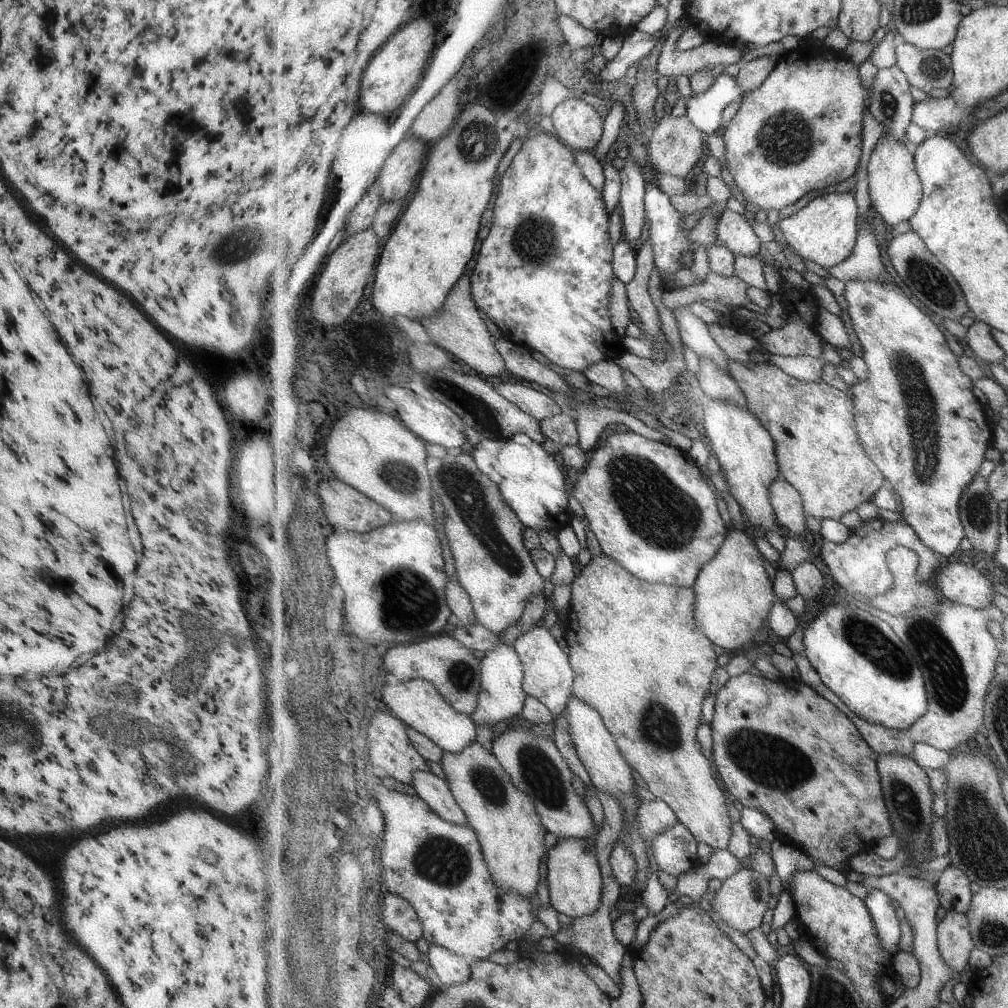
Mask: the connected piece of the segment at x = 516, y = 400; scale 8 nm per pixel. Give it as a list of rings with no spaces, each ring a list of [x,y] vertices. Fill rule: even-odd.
[[[502,378],[498,391],[513,404],[519,405],[526,413],[531,413],[538,421],[558,415],[561,408],[557,401],[537,388],[529,388],[521,384],[521,380]]]

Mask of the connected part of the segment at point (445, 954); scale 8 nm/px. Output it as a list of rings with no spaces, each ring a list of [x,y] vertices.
[[[432,944],[428,957],[431,973],[436,974],[444,986],[463,984],[471,978],[472,962],[448,948]]]

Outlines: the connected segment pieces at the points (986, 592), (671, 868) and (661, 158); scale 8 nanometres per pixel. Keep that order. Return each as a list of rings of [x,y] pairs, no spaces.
[[[950,563],[937,570],[937,584],[941,596],[957,605],[984,609],[993,602],[993,582],[972,564]]]
[[[680,821],[653,843],[655,868],[676,878],[700,864],[697,856],[699,841],[688,826]]]
[[[689,115],[663,116],[653,131],[649,142],[649,162],[652,172],[685,177],[687,174],[691,174],[693,166],[701,160],[703,148],[705,148],[703,131],[692,123]]]

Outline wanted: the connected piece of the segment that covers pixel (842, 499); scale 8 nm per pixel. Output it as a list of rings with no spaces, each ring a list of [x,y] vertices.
[[[751,357],[749,366],[730,360],[730,373],[744,390],[748,408],[772,432],[776,455],[783,478],[789,481],[804,497],[804,509],[809,517],[839,520],[849,510],[863,502],[873,501],[876,492],[887,485],[881,469],[864,449],[856,425],[856,408],[850,396],[825,382],[808,383],[797,380],[771,362]]]

